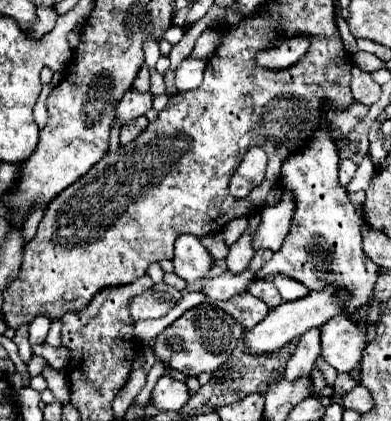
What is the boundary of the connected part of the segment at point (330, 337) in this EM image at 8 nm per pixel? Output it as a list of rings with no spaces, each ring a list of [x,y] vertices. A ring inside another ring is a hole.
[[[336,315],[322,327],[322,357],[338,373],[350,373],[360,365],[366,347],[366,329],[344,315]]]

